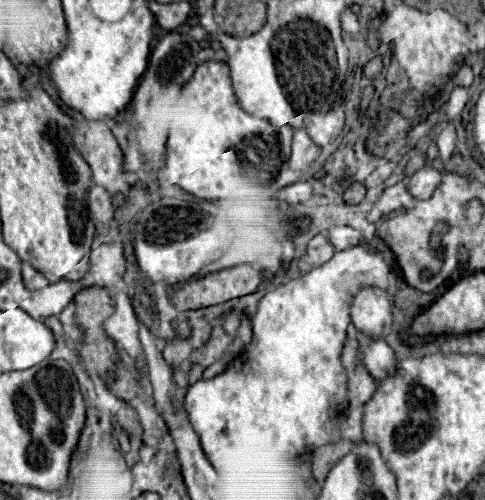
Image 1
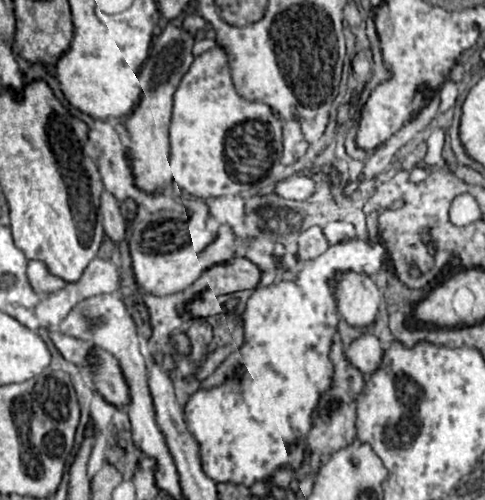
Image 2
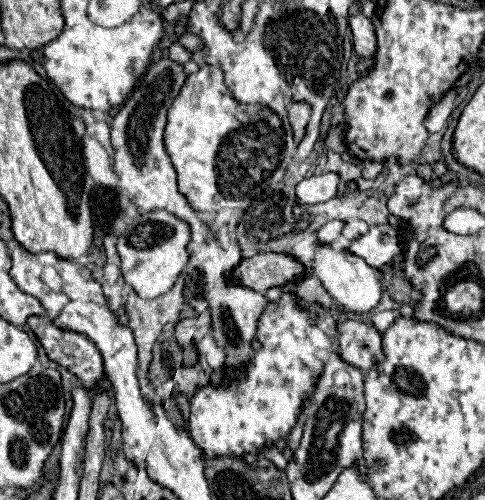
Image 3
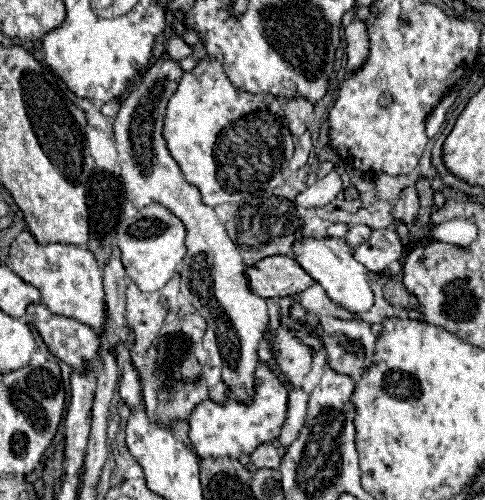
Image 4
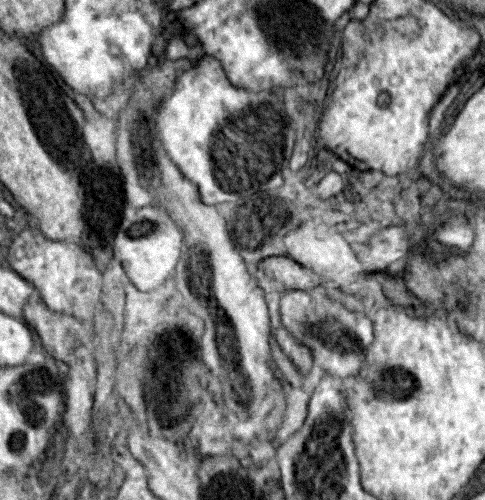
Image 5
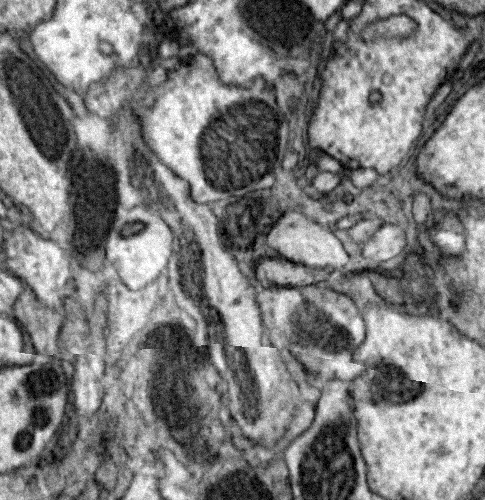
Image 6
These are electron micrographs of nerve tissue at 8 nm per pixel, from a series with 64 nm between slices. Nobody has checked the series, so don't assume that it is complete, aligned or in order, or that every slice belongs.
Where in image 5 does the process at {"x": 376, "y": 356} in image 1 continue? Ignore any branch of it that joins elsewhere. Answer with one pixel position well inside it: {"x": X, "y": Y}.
{"x": 339, "y": 338}

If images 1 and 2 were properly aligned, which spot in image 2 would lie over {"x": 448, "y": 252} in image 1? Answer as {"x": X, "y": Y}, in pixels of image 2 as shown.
{"x": 439, "y": 248}

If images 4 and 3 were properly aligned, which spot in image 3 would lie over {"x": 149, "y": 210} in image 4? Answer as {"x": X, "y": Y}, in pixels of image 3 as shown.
{"x": 146, "y": 217}

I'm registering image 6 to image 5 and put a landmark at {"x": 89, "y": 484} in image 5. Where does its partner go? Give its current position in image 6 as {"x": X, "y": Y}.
{"x": 97, "y": 485}

